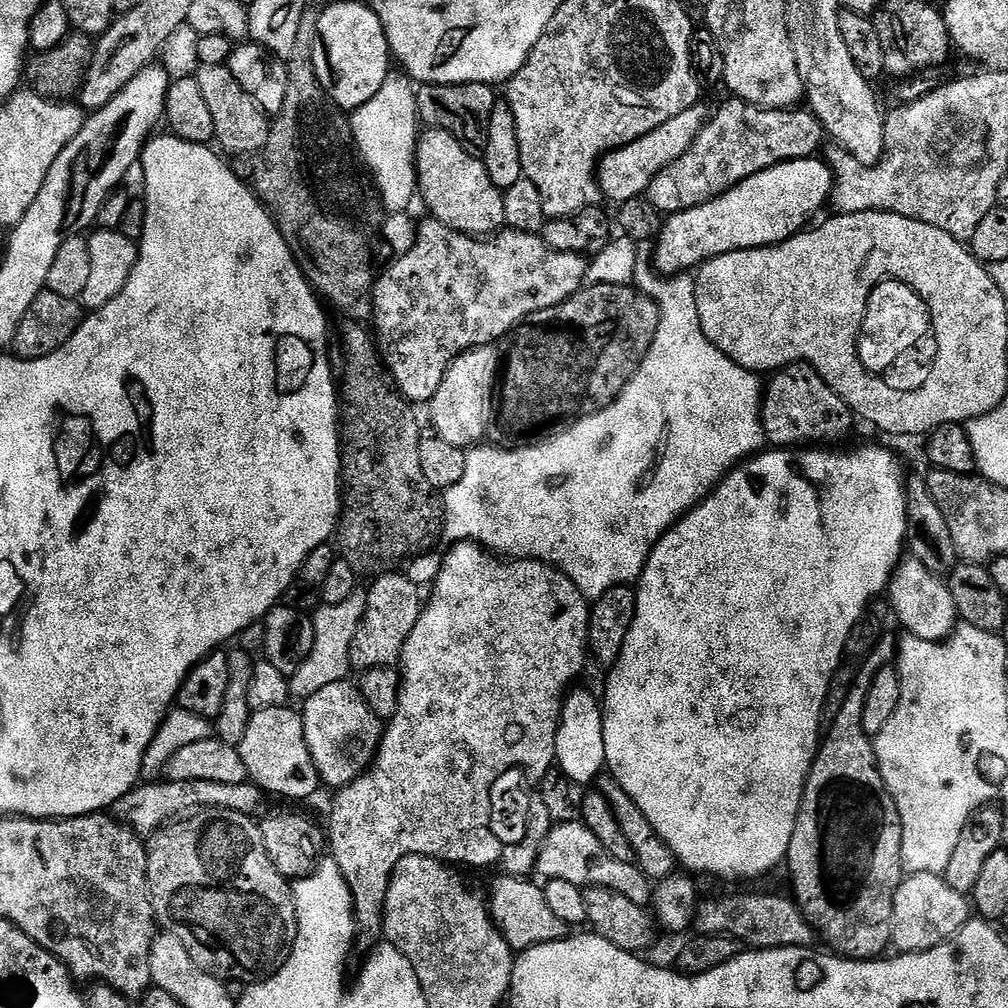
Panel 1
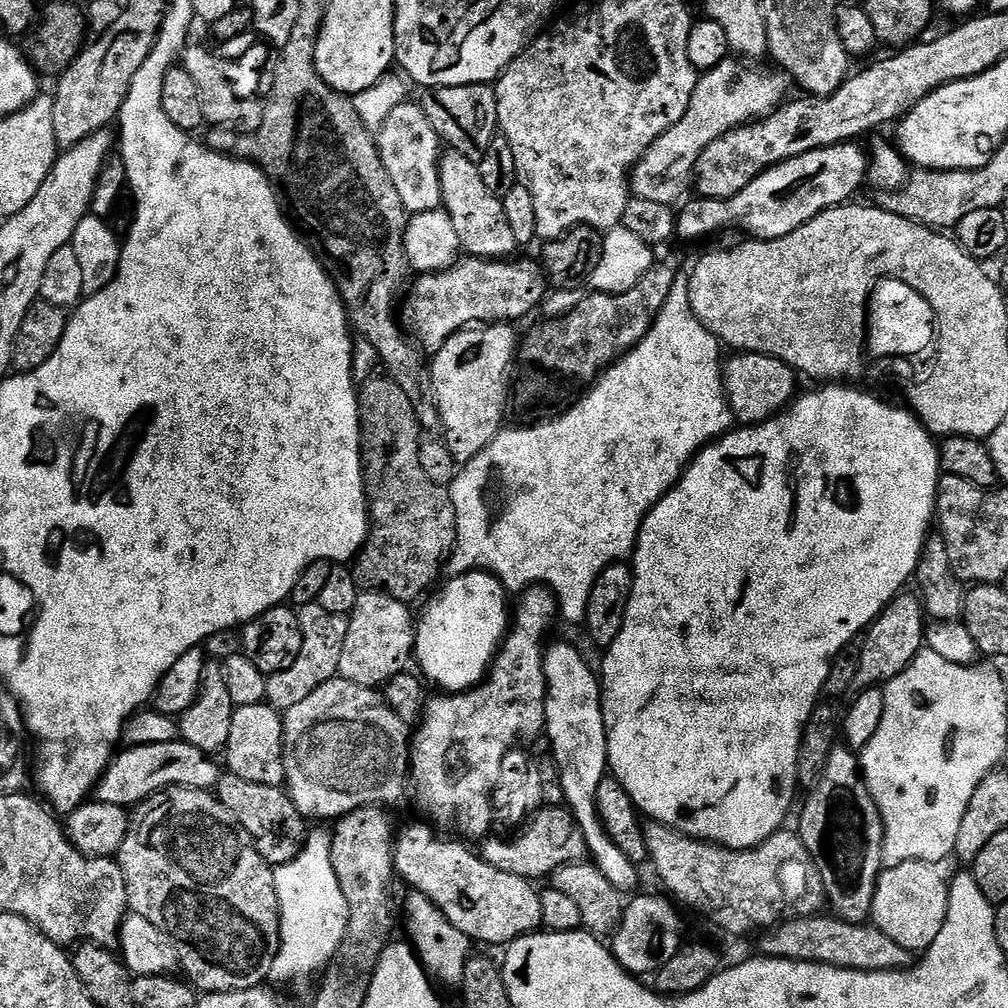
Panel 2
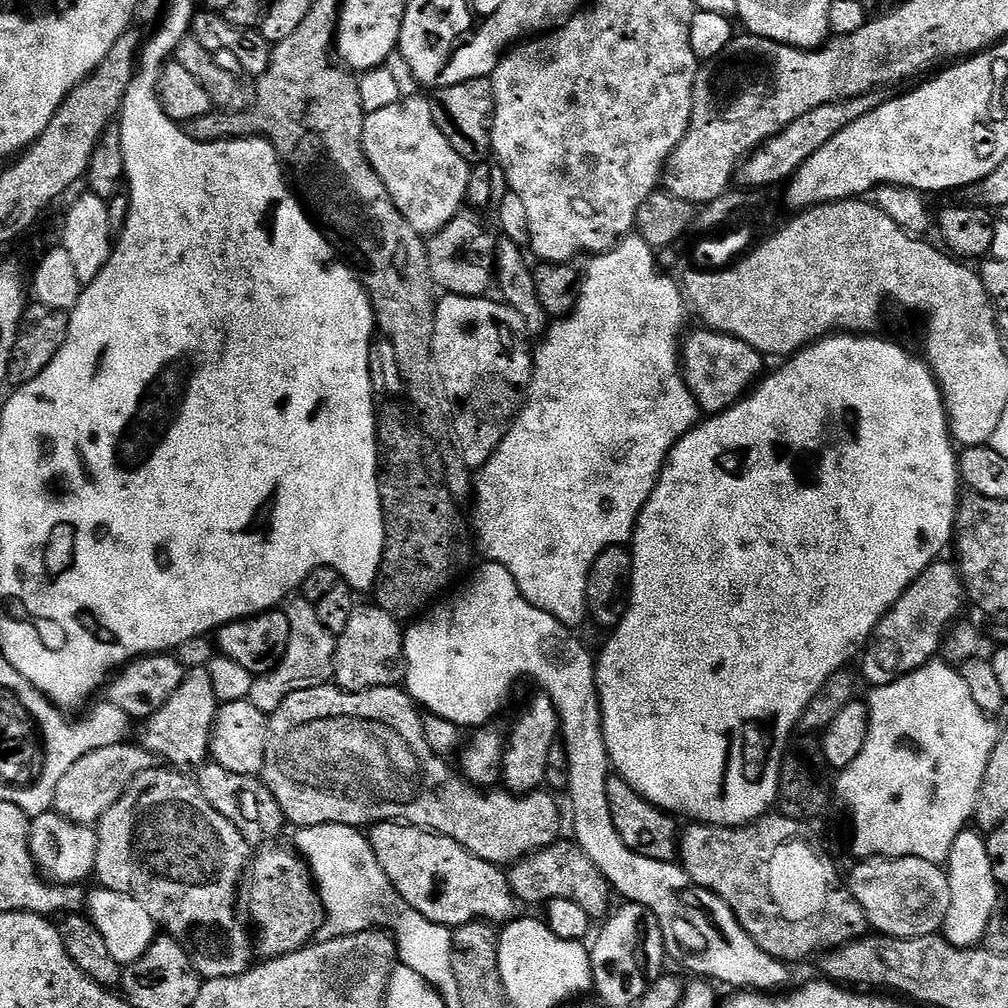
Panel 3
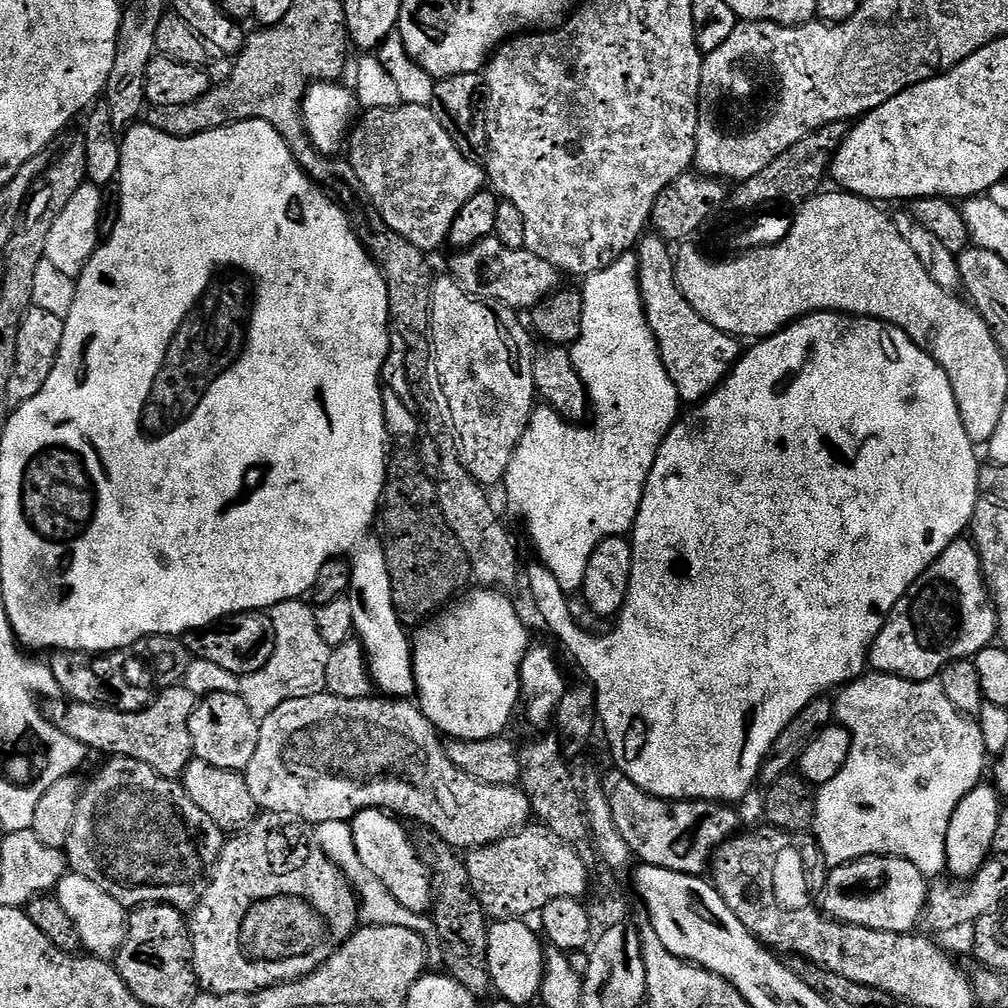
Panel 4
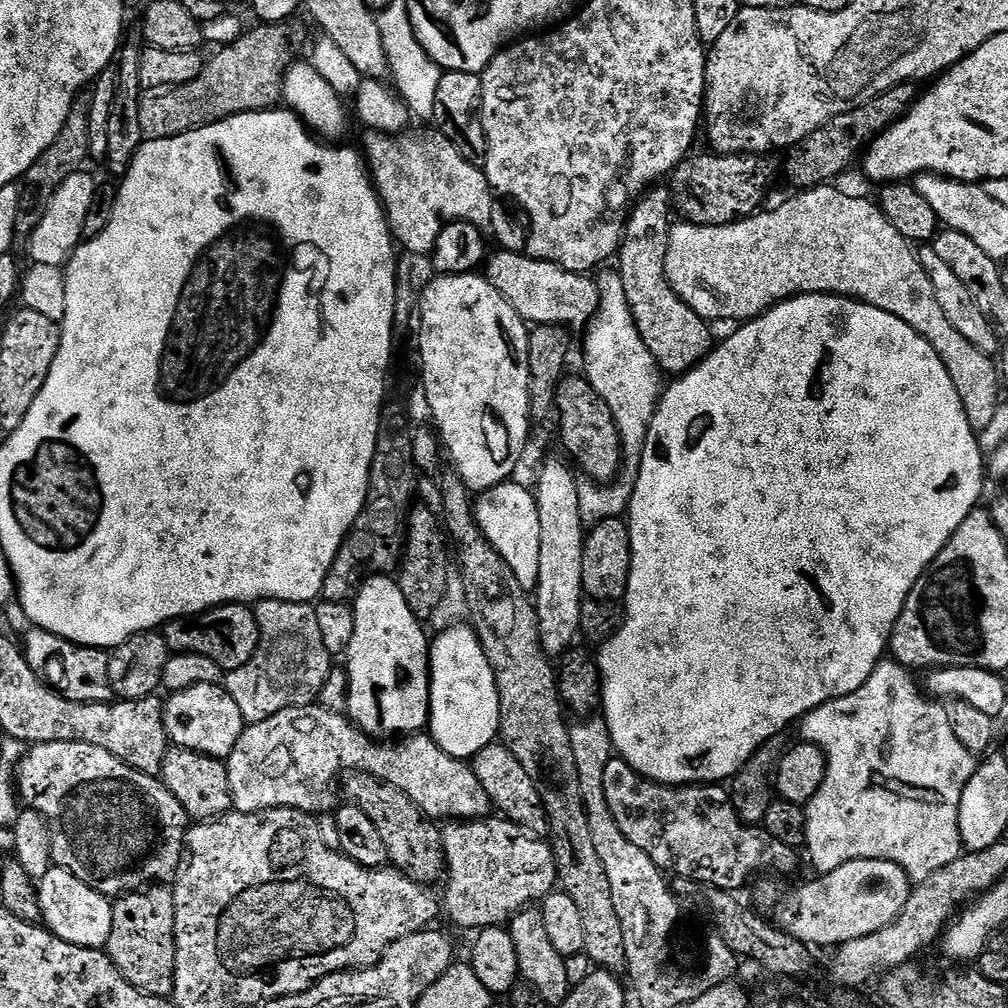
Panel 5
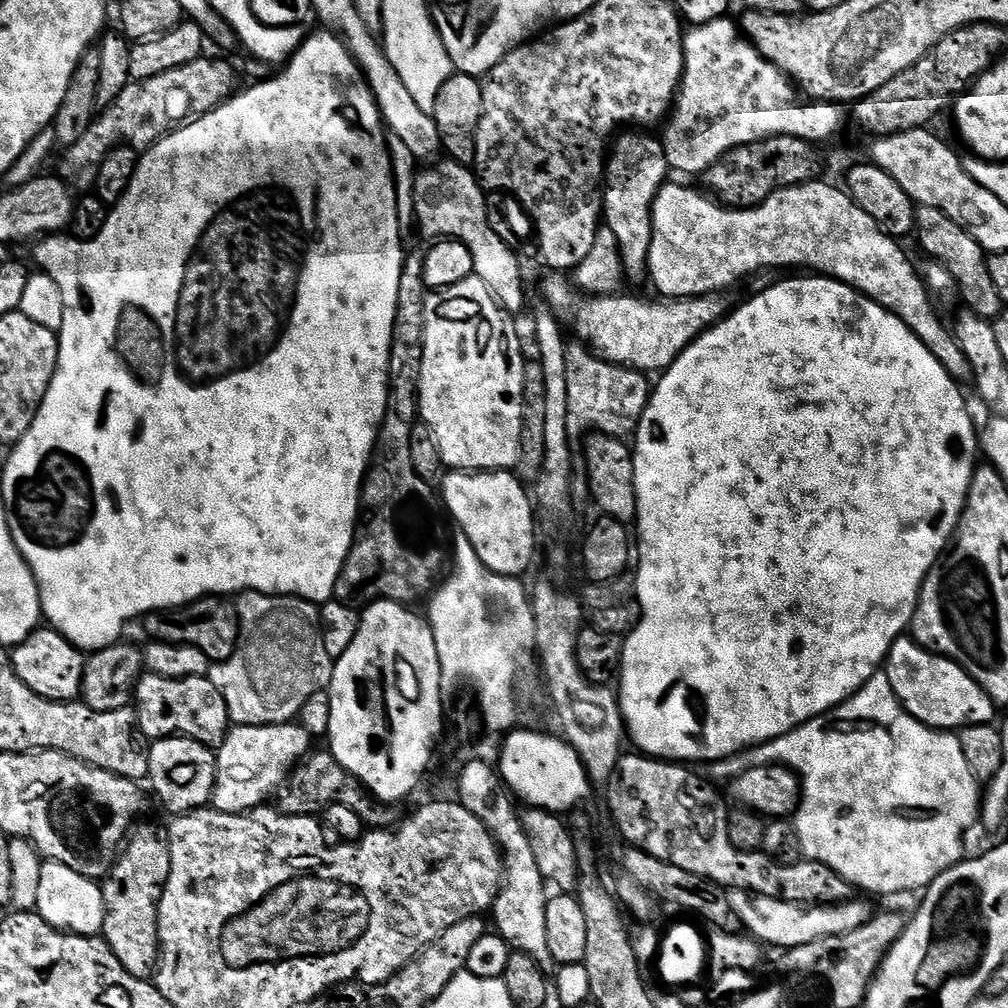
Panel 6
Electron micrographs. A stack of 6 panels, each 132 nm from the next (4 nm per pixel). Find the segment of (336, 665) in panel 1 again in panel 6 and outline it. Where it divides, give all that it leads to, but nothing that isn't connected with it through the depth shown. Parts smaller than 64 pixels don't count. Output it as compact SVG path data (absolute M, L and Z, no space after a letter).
M241 592L234 603L240 619L236 649L230 659L213 663L207 675L226 702L229 721L236 726L270 726L295 721L307 700L332 683L334 661L326 654L326 645L322 642L319 607L298 596L267 596L265 592Z

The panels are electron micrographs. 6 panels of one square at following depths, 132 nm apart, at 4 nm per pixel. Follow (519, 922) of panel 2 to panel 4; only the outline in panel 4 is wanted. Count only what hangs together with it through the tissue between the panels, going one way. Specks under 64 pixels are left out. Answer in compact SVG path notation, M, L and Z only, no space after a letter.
M367 808L350 821L354 847L362 866L366 867L374 878L378 878L378 882L382 882L382 886L386 886L386 890L394 894L397 902L406 906L406 910L424 914L434 904L432 874L424 865L420 853L416 851L410 832L408 836L403 826L405 827L395 815L389 814L383 808Z

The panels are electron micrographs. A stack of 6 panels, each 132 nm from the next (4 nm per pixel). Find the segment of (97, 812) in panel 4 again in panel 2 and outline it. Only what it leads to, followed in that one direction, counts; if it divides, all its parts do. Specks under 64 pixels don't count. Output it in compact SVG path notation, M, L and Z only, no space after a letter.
M163 788L161 792L148 797L131 813L128 833L118 853L118 863L126 878L129 909L135 915L154 922L158 930L162 930L175 942L176 953L180 956L180 968L185 972L183 975L190 981L193 989L204 994L237 992L247 988L259 988L271 977L274 958L280 949L280 907L278 894L274 890L274 868L273 865L266 863L262 854L258 854L256 843L252 841L250 834L236 821L234 814L230 814L230 810L222 806L222 802L211 791L203 788Z

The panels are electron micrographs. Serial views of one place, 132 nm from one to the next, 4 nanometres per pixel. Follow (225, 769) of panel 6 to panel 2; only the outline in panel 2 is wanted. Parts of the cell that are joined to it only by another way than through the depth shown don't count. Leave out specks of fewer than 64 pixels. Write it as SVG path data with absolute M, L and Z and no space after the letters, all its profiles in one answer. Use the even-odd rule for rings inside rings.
M334 679L327 680L322 686L318 686L318 690L314 690L314 694L309 694L303 702L298 702L298 706L287 709L283 713L284 718L284 767L286 769L286 791L291 796L294 806L298 806L298 810L309 821L312 820L329 820L335 822L341 816L348 816L351 812L357 812L359 808L383 808L391 809L391 804L400 804L404 799L410 796L410 769L412 766L412 741L413 733L410 726L406 722L402 722L402 718L398 718L398 714L394 714L394 710L390 710L390 706L384 700L383 695L375 688L367 688L366 686L358 686L349 680ZM545 806L532 817L530 823L512 841L483 841L482 855L484 861L494 870L506 870L506 874L518 874L518 878L540 882L540 879L551 877L562 866L583 861L589 855L586 838L572 817L571 811L564 806Z

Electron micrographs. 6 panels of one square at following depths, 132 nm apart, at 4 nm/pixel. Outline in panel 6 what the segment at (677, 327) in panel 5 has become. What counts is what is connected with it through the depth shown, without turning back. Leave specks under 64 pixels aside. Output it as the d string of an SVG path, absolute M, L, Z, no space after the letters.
M640 130L621 133L613 143L605 167L602 190L602 218L605 227L617 238L625 277L634 283L645 283L648 276L648 255L653 238L653 203L667 183L670 174L663 141Z

